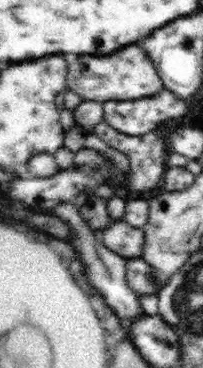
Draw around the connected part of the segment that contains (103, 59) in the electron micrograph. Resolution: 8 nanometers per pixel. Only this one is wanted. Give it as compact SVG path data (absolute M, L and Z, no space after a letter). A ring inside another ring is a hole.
M139 44L128 45L122 51L110 55L72 55L68 56L67 76L68 89L88 101L128 101L156 95L165 89L162 78Z

